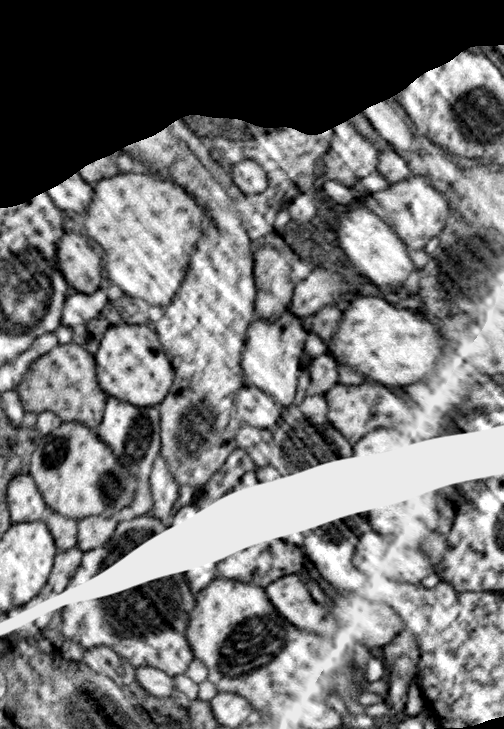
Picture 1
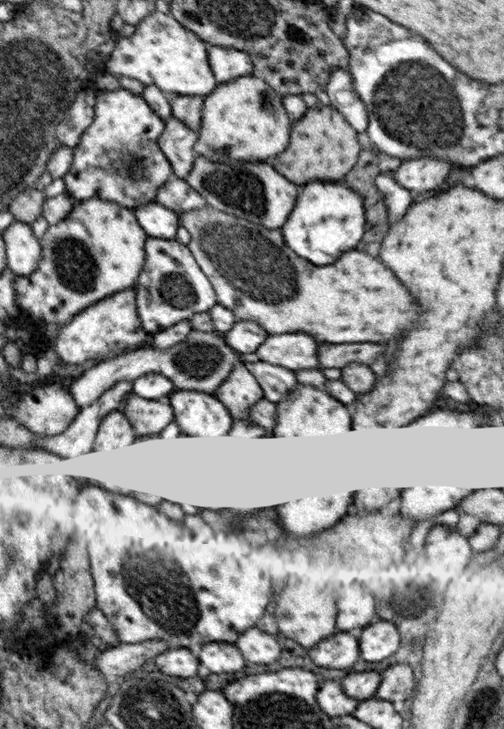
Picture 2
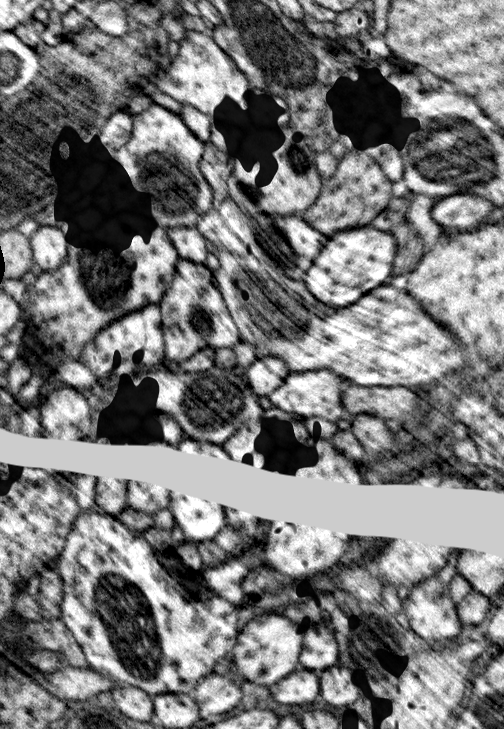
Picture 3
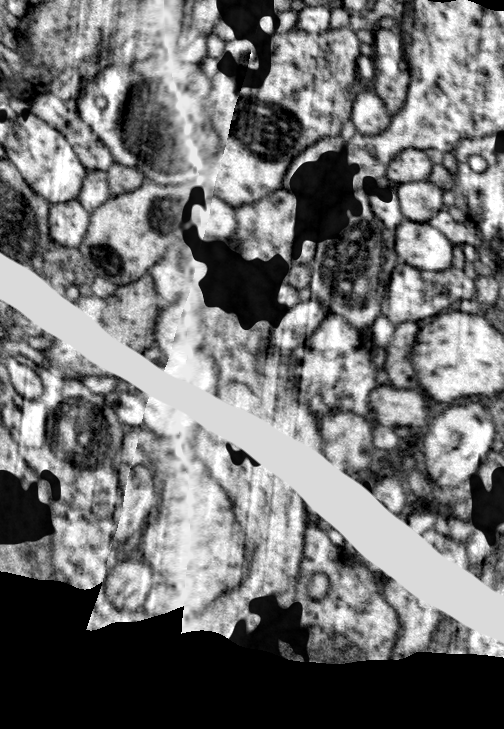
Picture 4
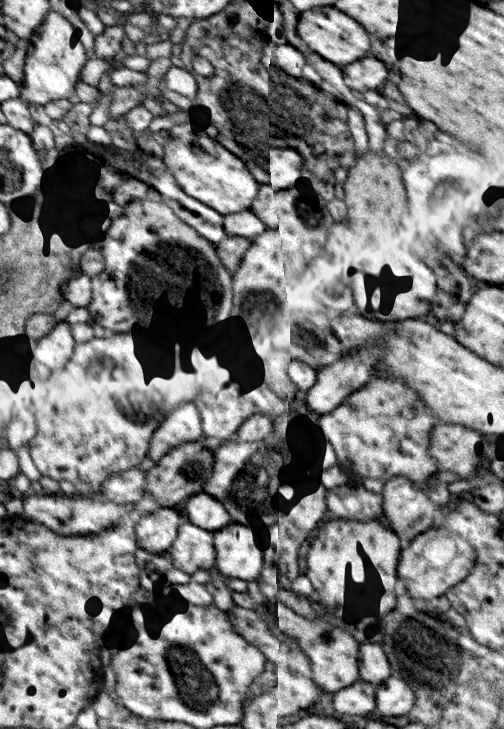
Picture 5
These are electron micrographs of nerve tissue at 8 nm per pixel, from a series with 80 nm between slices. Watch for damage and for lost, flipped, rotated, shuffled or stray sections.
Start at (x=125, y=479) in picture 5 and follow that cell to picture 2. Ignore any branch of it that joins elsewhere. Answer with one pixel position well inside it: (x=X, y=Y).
(x=49, y=411)

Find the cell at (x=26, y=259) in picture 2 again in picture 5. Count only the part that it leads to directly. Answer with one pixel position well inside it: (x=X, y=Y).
(x=55, y=350)

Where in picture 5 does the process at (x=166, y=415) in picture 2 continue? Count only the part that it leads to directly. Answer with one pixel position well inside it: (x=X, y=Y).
(x=194, y=550)

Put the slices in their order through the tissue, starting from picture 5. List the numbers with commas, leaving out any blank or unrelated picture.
5, 4, 1, 3, 2

